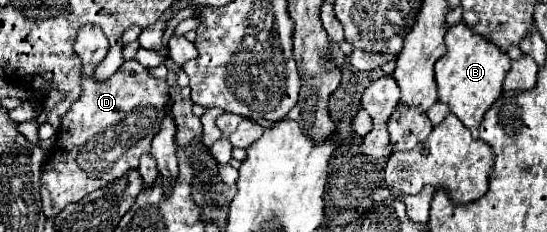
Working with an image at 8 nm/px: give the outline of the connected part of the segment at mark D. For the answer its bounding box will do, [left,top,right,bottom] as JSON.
[41,26,171,216]

